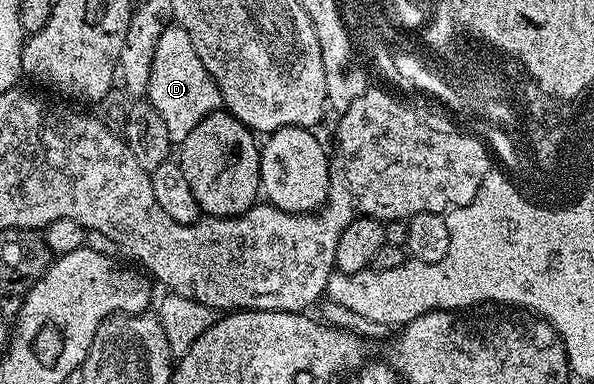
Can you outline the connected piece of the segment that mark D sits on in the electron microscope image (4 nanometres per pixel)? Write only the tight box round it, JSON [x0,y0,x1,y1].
[146,24,220,142]

